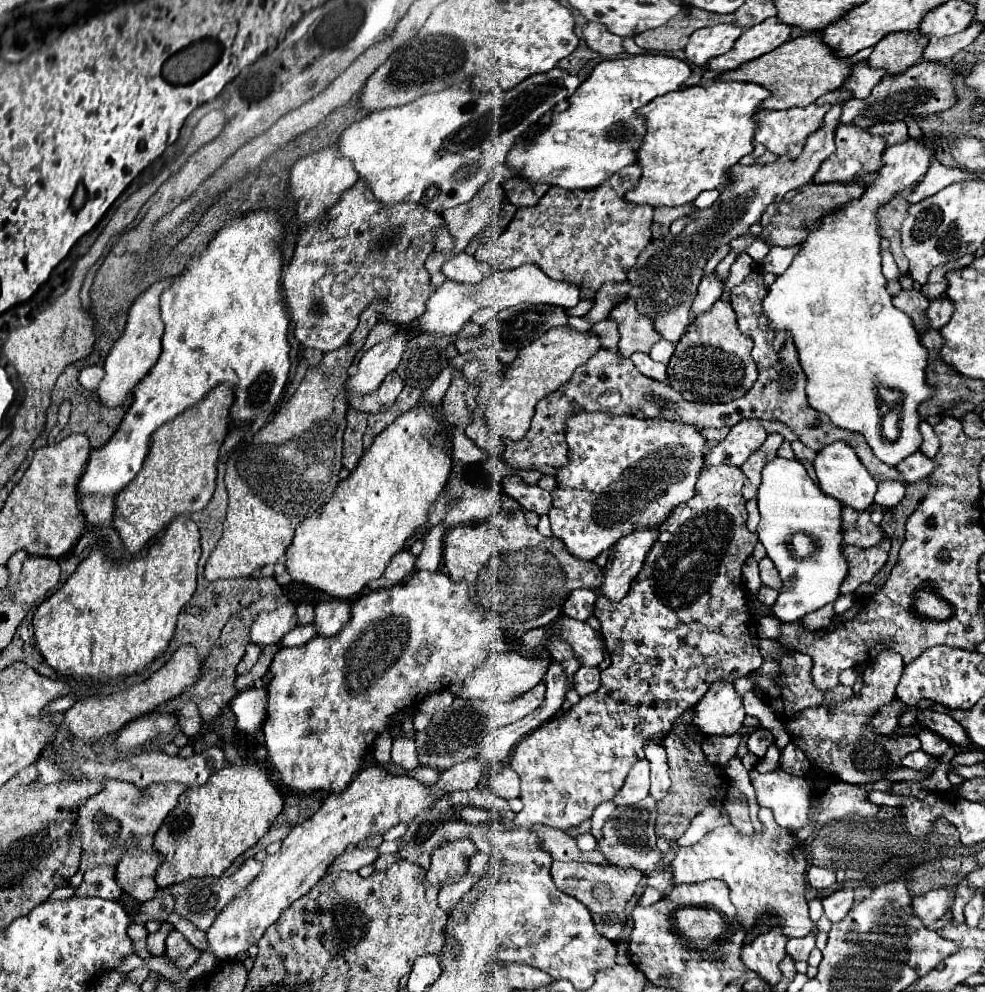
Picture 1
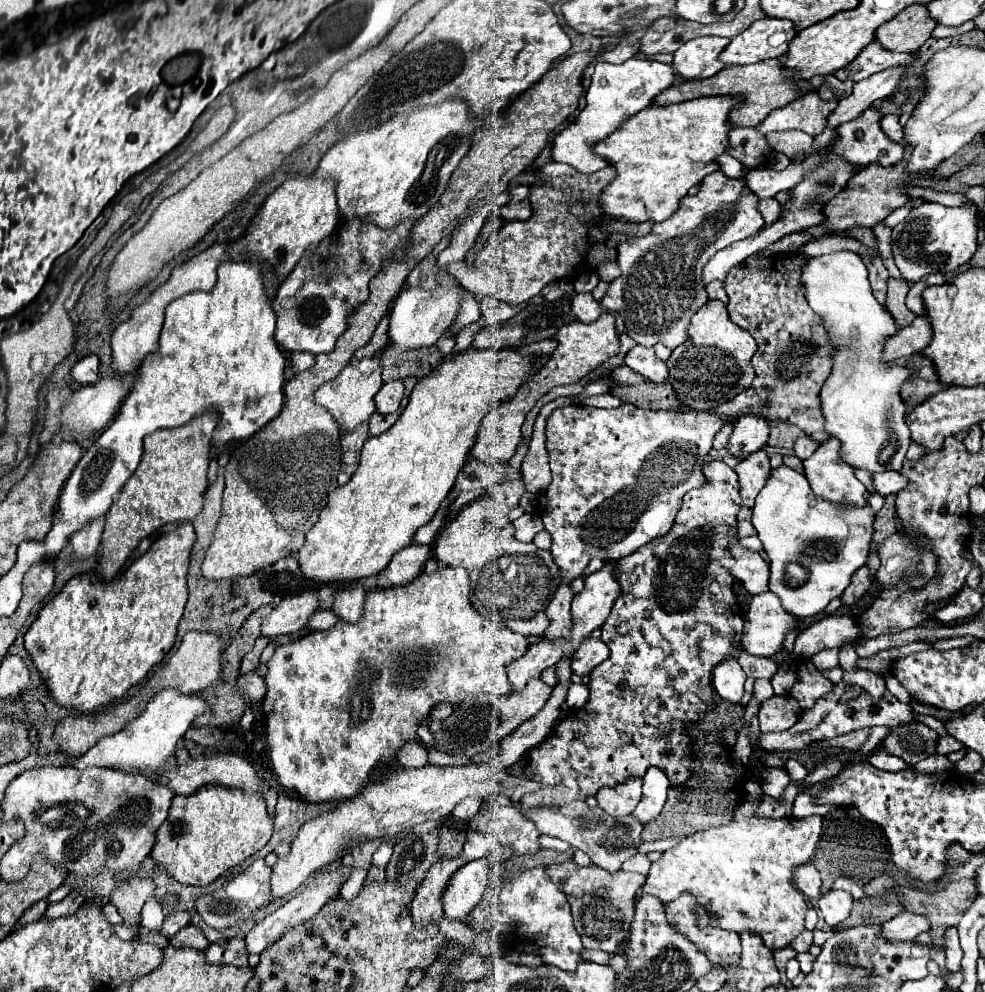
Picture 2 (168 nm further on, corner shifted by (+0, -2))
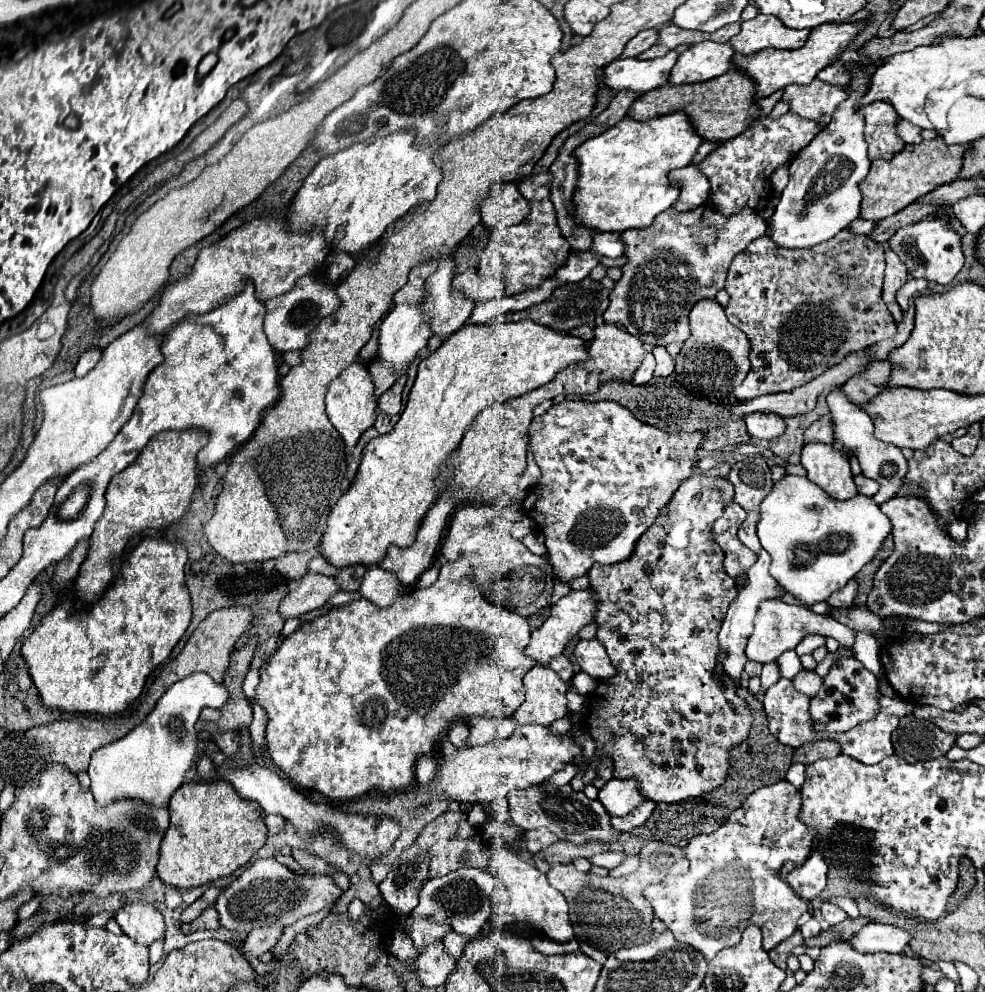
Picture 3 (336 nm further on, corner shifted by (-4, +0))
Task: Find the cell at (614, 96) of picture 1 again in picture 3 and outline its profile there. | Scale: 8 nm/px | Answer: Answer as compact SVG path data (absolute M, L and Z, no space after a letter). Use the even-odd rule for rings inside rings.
M672 50L662 58L638 60L638 58L618 58L604 68L604 84L612 92L632 90L636 94L646 94L654 88L668 84L670 70L676 64L678 54Z

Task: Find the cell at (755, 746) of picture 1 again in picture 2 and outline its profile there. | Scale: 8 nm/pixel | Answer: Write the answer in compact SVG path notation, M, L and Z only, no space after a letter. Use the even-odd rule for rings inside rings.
M854 670L854 672L846 672L842 674L844 678L834 684L832 692L828 692L828 698L820 698L820 702L816 702L812 708L804 710L800 714L800 720L788 728L786 732L778 732L778 734L762 734L760 736L760 744L764 750L768 752L782 752L782 750L802 750L812 742L822 742L822 740L832 740L840 734L848 734L860 728L868 728L868 726L886 726L886 728L894 728L906 722L912 722L912 708L908 704L898 702L884 686L882 676L870 672L870 670Z

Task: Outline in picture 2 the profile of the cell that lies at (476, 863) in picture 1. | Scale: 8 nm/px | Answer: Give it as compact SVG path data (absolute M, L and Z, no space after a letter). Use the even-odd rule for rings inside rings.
M486 858L472 860L456 874L452 874L444 894L442 894L442 906L448 920L464 922L466 916L472 912L472 908L482 900L490 878L490 864Z

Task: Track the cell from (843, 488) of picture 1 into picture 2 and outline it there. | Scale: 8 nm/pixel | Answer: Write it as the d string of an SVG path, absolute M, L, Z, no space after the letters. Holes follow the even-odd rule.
M828 438L808 460L804 460L804 476L814 494L830 502L866 504L866 486L854 478L854 468L840 460L840 442Z

